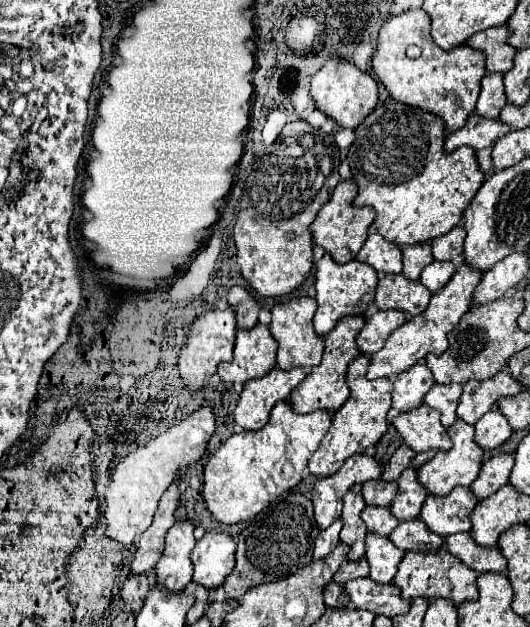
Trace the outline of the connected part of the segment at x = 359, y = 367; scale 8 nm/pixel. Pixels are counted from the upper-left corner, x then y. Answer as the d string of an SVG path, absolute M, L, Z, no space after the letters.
M362 354L348 364L346 384L350 388L350 396L344 402L344 406L334 414L334 420L332 420L332 426L330 426L328 434L324 436L320 448L312 454L312 458L308 462L308 470L316 478L326 478L326 476L336 474L336 470L340 470L340 466L344 464L346 458L350 458L354 454L360 454L360 452L366 452L370 446L376 446L378 440L388 430L386 414L392 406L392 402L390 402L392 382L388 378L368 380L366 378L368 364L370 364L368 358L362 356Z

